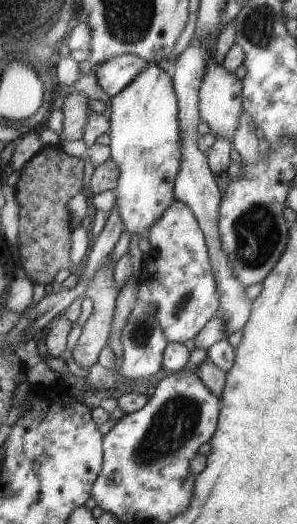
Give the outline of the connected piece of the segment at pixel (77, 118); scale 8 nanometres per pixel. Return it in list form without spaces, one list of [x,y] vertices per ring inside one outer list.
[[[76,92],[61,96],[59,105],[64,116],[58,135],[60,140],[58,146],[61,146],[63,142],[72,142],[81,138],[84,124],[86,124],[86,114],[91,110],[88,108],[88,99]]]

